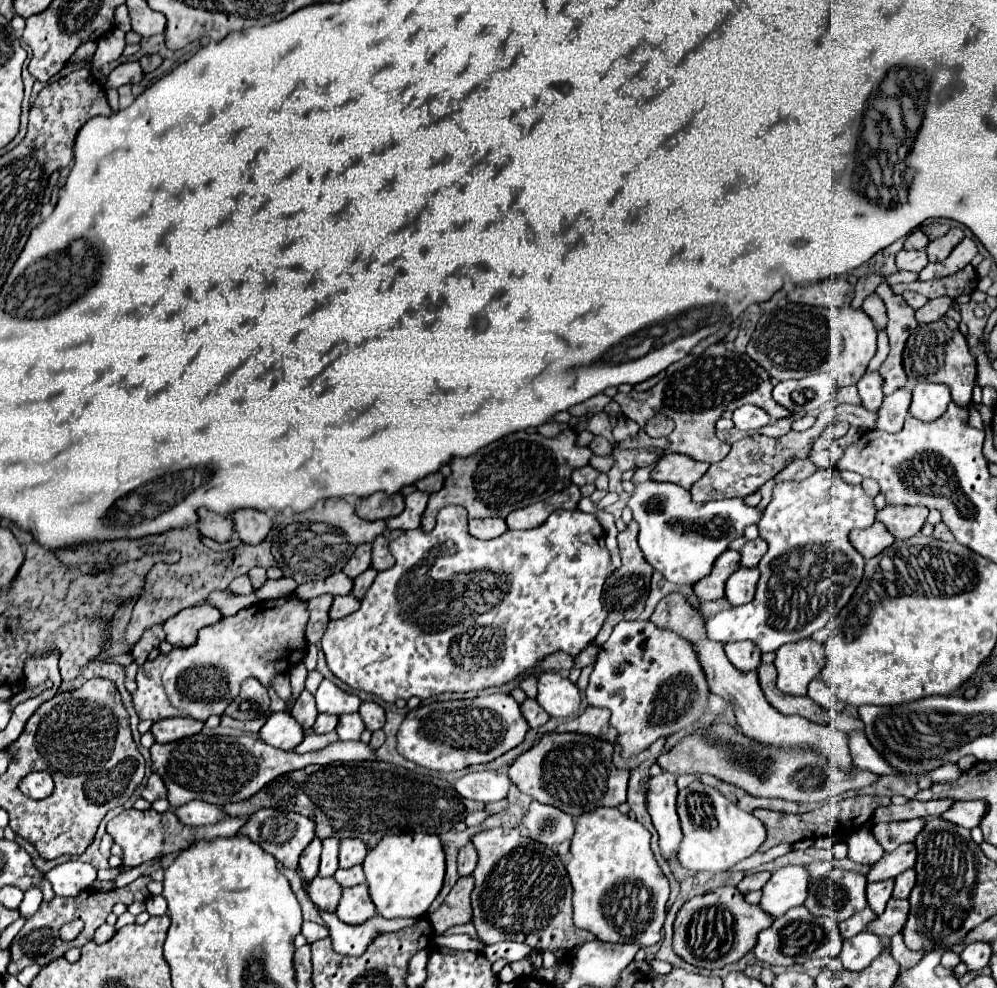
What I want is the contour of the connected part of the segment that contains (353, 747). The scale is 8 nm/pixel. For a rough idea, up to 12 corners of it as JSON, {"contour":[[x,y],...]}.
{"contour":[[194,734],[150,748],[170,806],[240,802],[308,764],[378,760],[362,740],[282,752]]}

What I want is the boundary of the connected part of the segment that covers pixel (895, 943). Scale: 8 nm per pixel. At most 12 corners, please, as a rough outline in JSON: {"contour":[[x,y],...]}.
{"contour":[[902,932],[890,938],[892,956],[900,970],[912,968],[924,958],[920,952],[908,950]]}

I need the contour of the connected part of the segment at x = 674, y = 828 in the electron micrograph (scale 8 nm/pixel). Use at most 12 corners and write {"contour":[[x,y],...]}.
{"contour":[[652,776],[646,806],[664,858],[676,856],[682,828],[676,776]]}

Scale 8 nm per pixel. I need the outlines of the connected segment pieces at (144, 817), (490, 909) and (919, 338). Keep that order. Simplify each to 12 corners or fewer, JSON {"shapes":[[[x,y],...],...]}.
{"shapes":[[[124,810],[106,832],[134,868],[194,840],[236,836],[248,818],[182,826],[174,812]],[[482,830],[472,924],[570,962],[562,858],[520,830]],[[942,320],[906,342],[908,382],[940,382],[958,406],[972,400],[976,362]]]}

